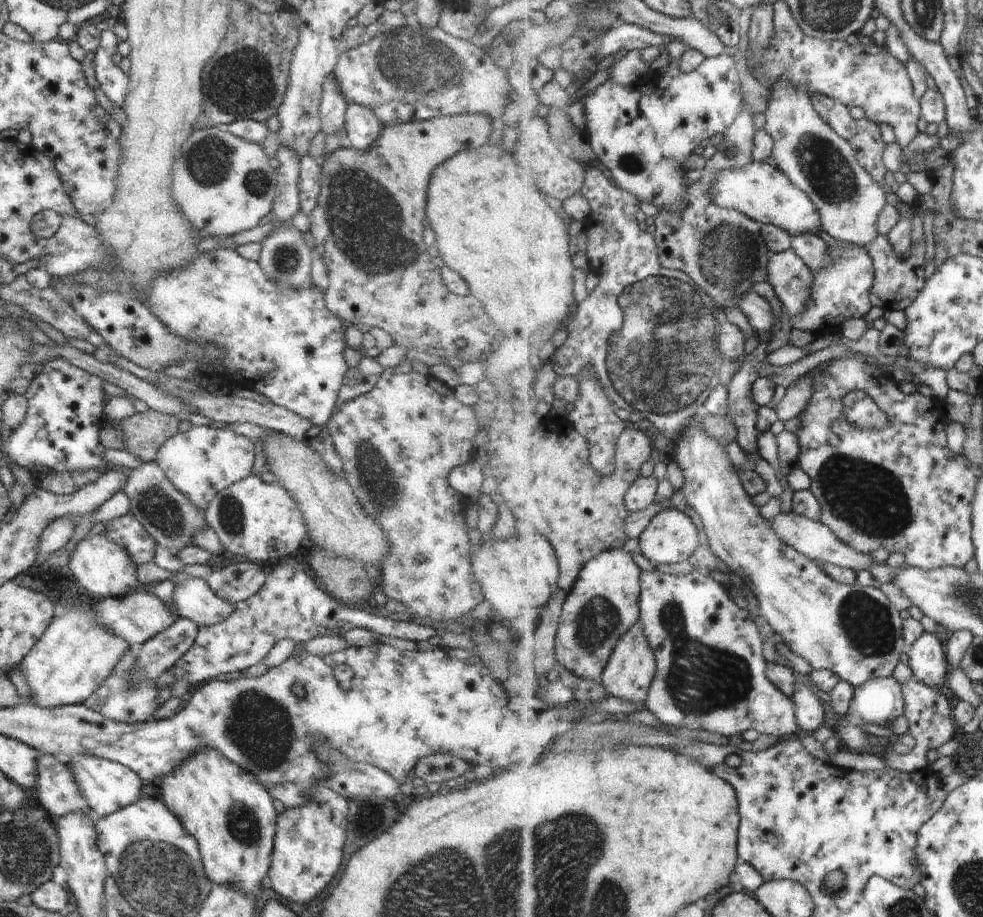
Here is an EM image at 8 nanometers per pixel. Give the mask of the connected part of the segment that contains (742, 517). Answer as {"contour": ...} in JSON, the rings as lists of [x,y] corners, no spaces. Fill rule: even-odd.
{"contour":[[[702,412],[692,418],[687,431],[676,443],[676,461],[686,478],[682,490],[689,506],[702,516],[712,550],[729,565],[732,572],[749,580],[749,590],[758,600],[762,614],[785,644],[814,669],[832,670],[842,681],[848,681],[856,687],[862,687],[875,678],[893,676],[902,654],[907,652],[907,644],[904,638],[904,618],[901,611],[890,602],[886,592],[857,582],[842,584],[824,572],[822,563],[782,540],[771,520],[762,516],[760,507],[754,504],[751,493],[744,488],[741,470],[733,466],[726,447],[710,436]]]}

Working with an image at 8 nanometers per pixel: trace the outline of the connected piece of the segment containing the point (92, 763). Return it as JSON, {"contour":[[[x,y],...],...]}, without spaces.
{"contour":[[[74,756],[74,758],[65,758],[72,774],[76,776],[76,784],[82,790],[82,796],[88,802],[88,806],[96,819],[110,816],[118,812],[121,808],[126,808],[134,804],[144,792],[145,783],[140,780],[136,772],[123,764],[109,761],[97,756]]]}

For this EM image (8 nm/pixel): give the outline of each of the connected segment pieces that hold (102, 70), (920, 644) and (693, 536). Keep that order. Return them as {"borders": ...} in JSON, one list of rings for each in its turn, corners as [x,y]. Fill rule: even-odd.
{"borders":[[[[102,27],[100,44],[95,50],[92,64],[99,88],[112,104],[122,108],[130,88],[130,79],[128,73],[123,72],[119,66],[118,45],[119,41],[113,30]]],[[[924,632],[908,654],[911,668],[923,683],[938,688],[948,684],[951,669],[947,647],[936,634]]],[[[671,508],[660,512],[648,525],[639,551],[653,564],[676,564],[688,560],[700,546],[700,532],[692,518]]]]}

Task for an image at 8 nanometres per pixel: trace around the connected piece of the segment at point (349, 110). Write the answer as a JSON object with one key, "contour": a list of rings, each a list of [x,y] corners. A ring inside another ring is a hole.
{"contour":[[[347,104],[345,117],[346,136],[351,146],[358,150],[370,148],[382,131],[380,120],[364,104]]]}

